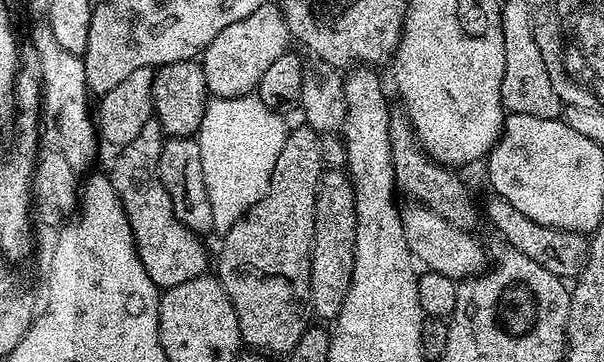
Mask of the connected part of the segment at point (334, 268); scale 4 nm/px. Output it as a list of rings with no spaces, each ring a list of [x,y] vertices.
[[[343,170],[324,171],[317,186],[317,206],[315,207],[315,229],[311,243],[311,303],[310,311],[315,312],[323,322],[334,321],[345,302],[345,294],[351,285],[353,274],[353,254],[355,253],[355,195],[351,177]]]

